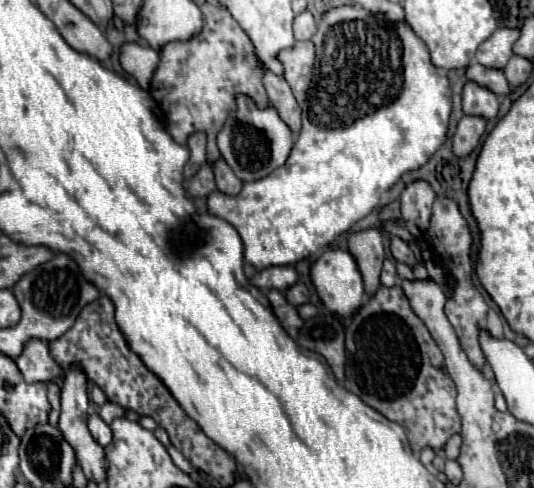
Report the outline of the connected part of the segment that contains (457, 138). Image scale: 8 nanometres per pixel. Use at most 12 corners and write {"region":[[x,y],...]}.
{"region":[[465,115],[453,135],[453,151],[469,155],[485,133],[483,117]]}

